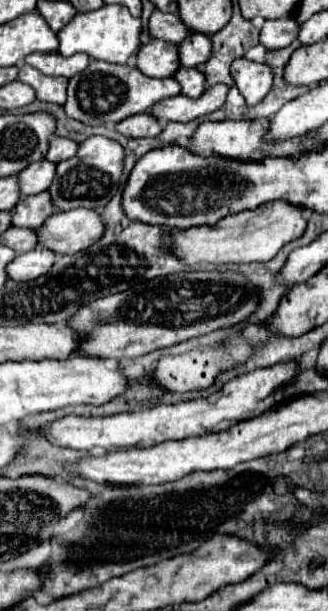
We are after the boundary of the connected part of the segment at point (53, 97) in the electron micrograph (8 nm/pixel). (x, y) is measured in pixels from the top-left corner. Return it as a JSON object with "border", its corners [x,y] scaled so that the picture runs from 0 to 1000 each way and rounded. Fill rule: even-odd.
{"border":[[[76,103],[76,106],[58,110],[58,133],[107,142],[107,152],[113,152],[119,165],[149,165],[149,169],[192,172],[198,162],[204,162],[204,129],[198,126],[131,123],[107,110]]]}

